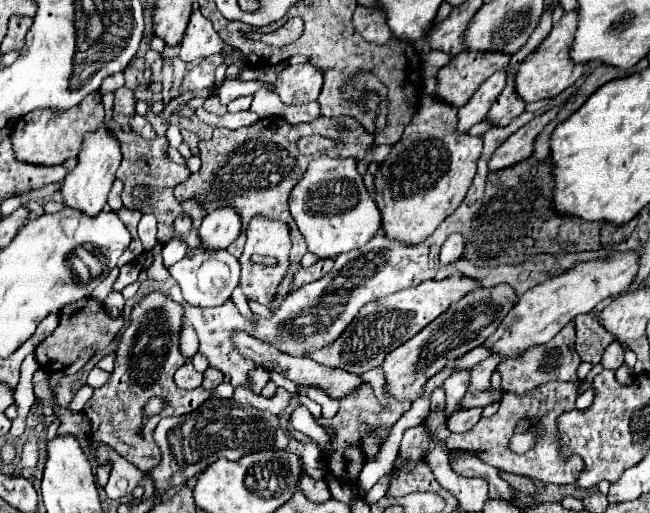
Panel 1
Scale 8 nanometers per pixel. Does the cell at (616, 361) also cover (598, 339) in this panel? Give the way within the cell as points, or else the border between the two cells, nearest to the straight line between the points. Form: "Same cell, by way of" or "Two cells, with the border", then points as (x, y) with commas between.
Two cells, with the border (600, 363), (603, 353), (605, 352), (605, 349), (614, 340)

